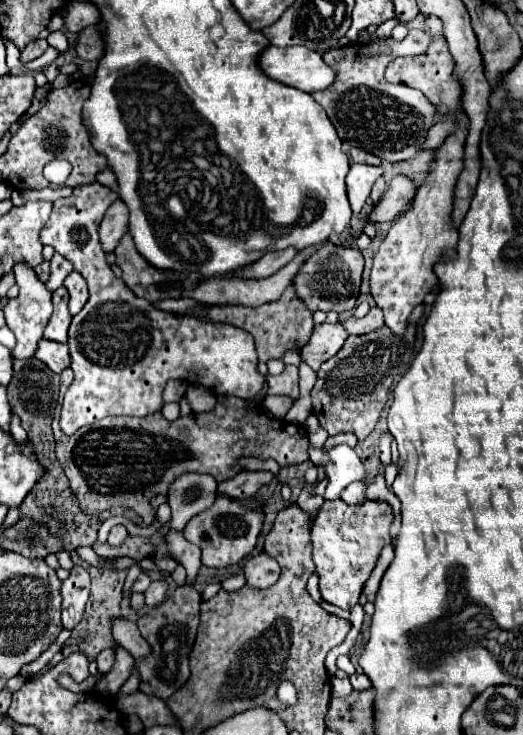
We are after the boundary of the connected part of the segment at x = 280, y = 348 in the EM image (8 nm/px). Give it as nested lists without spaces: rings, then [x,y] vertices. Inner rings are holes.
[[[290,283],[276,303],[264,303],[260,307],[244,307],[240,303],[218,303],[218,305],[198,303],[190,315],[202,321],[226,323],[226,325],[234,325],[248,331],[256,341],[256,351],[260,361],[266,363],[270,359],[282,359],[286,351],[298,353],[312,337],[312,329],[314,329],[312,311],[308,311],[306,305],[294,305],[294,303],[296,303],[296,291],[294,291],[294,285]]]

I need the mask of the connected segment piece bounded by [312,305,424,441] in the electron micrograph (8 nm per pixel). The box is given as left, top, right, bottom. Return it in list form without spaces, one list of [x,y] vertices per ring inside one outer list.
[[[418,305],[412,315],[408,317],[408,329],[404,335],[394,335],[386,325],[380,327],[378,331],[372,331],[368,335],[360,335],[360,337],[348,337],[348,343],[344,343],[344,347],[340,349],[340,353],[336,353],[328,363],[324,363],[324,367],[318,371],[318,381],[316,387],[312,389],[312,401],[314,401],[314,415],[320,419],[320,425],[330,433],[336,435],[340,431],[352,431],[358,435],[360,441],[364,441],[372,429],[378,423],[378,417],[386,405],[388,399],[388,391],[392,387],[392,383],[396,381],[398,375],[402,375],[408,367],[410,361],[414,357],[414,333],[416,333],[416,323],[420,321],[424,313],[424,305]]]

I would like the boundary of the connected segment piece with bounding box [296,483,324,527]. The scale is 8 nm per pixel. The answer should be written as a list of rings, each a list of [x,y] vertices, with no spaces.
[[[316,483],[304,485],[300,497],[296,499],[296,505],[298,505],[298,507],[300,507],[308,517],[310,517],[310,527],[312,527],[312,521],[316,519],[316,515],[320,513],[320,507],[322,507],[322,503],[324,503],[322,497],[316,497],[316,495],[310,493],[314,487],[316,487]]]

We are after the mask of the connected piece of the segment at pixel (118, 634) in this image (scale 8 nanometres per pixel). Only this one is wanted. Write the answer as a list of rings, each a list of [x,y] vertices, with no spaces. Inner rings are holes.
[[[124,617],[112,619],[112,637],[118,645],[122,645],[126,651],[130,651],[136,659],[140,655],[148,655],[148,651],[150,651],[148,643],[142,639],[136,623],[128,621]]]

